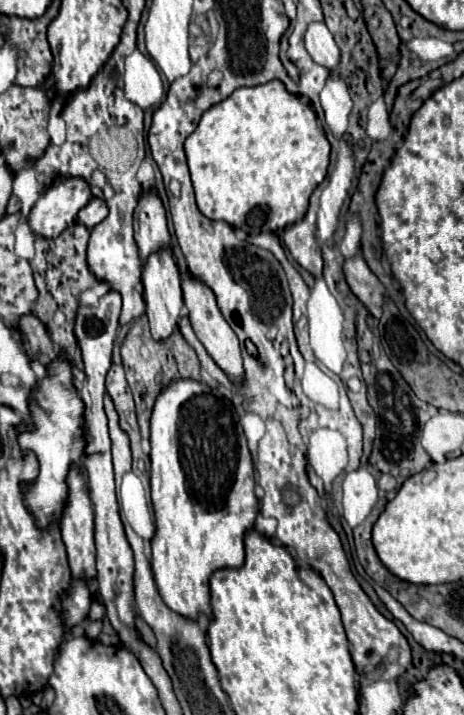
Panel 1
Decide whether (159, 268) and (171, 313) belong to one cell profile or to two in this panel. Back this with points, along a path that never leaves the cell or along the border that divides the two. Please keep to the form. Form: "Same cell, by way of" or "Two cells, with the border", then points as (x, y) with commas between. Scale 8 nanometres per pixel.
Same cell, by way of (172, 312)

